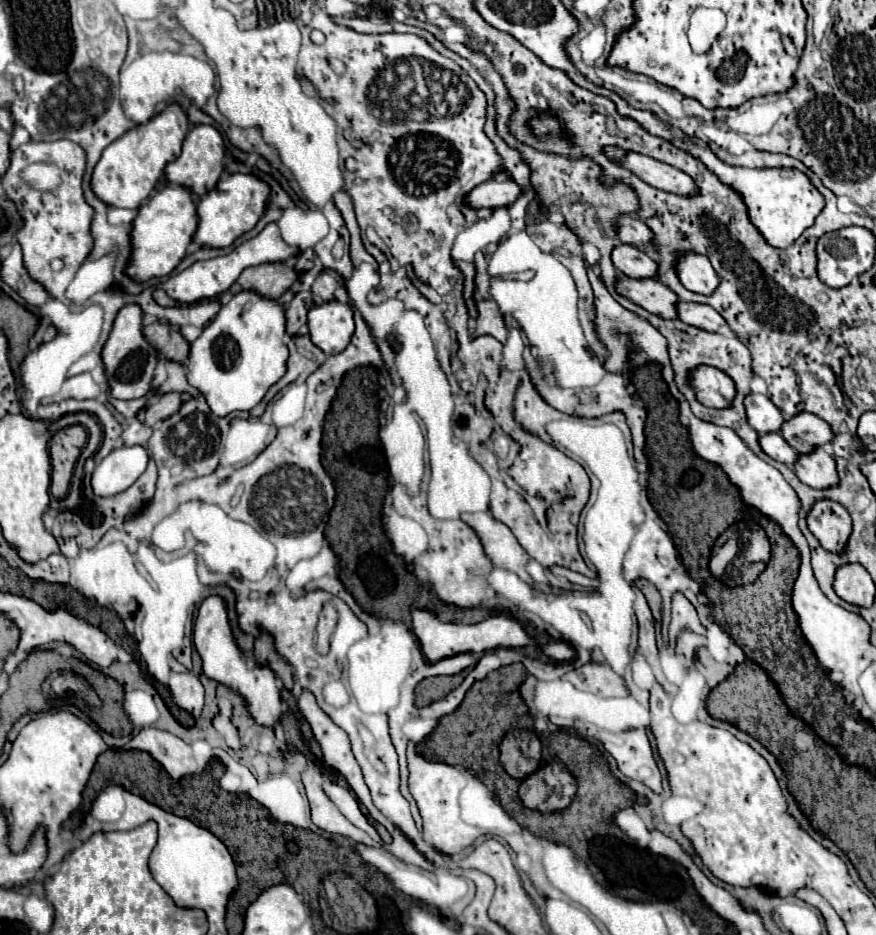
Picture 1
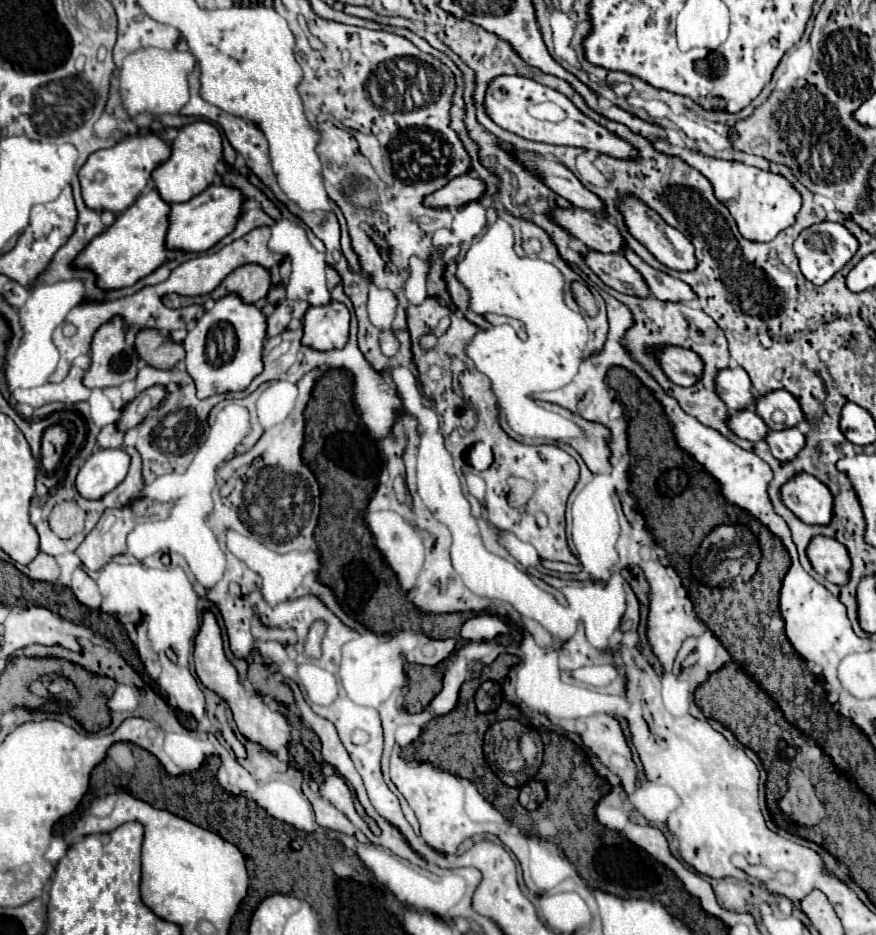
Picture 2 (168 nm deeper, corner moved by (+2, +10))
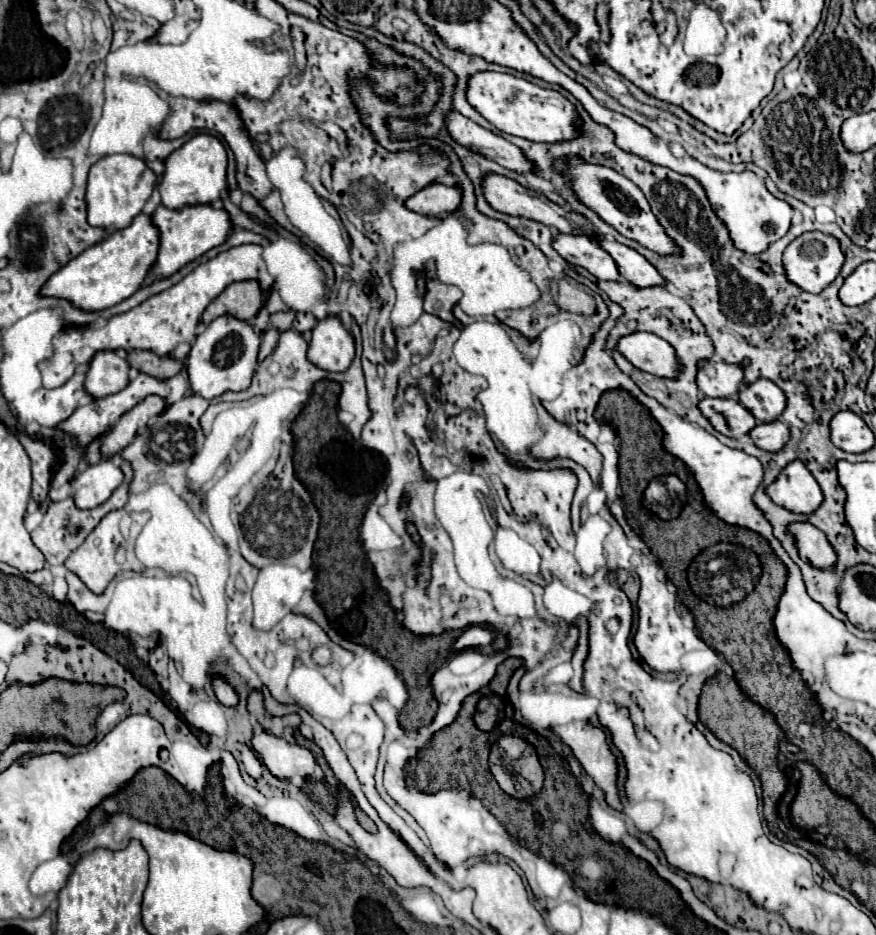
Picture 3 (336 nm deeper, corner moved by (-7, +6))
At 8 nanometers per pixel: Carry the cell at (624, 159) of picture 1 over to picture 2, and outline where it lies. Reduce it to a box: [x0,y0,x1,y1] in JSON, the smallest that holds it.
[485,75,639,161]

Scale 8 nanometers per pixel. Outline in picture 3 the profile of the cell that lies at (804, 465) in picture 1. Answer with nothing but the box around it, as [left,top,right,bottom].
[748,421,790,453]

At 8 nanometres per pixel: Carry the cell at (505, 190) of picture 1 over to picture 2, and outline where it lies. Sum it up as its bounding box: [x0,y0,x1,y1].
[425,175,485,207]

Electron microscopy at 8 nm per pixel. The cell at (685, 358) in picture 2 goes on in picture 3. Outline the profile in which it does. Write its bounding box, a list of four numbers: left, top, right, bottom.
[616,333,678,377]

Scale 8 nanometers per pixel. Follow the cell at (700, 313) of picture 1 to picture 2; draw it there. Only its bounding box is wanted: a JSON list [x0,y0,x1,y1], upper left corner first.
[623,249,697,303]

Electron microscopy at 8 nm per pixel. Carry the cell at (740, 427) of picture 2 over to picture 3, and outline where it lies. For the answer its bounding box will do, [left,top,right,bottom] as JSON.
[700,397,756,437]

